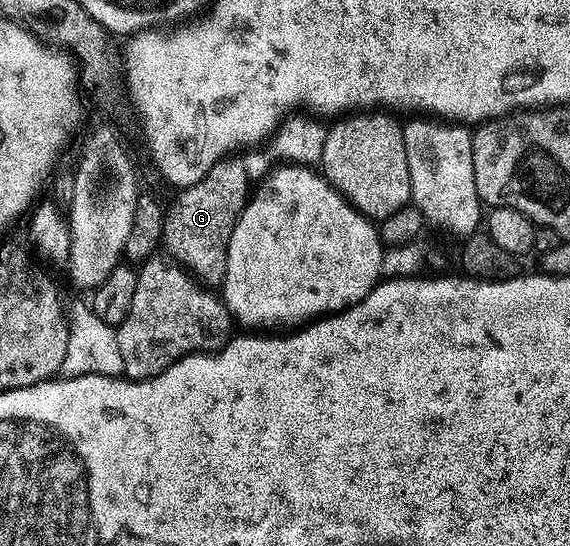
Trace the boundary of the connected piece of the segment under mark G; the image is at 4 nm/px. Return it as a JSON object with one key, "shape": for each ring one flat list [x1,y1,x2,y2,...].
{"shape":[[228,155,220,159,218,163,211,168,206,175,204,175,196,185,188,185,182,190,183,193,175,201,175,206,172,209,168,208,165,213,165,220,163,223,163,241,165,245,168,245,170,254,175,257,177,261,187,270,189,270,202,284,208,287,222,286,225,275,227,274,227,264,229,263,229,239,233,235,233,227,237,223,240,213,243,211,243,206,247,204,249,200,249,189,247,193,247,181,249,182,249,174,245,163,242,159,235,155]]}

